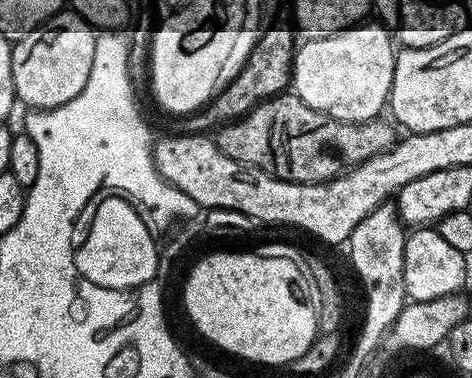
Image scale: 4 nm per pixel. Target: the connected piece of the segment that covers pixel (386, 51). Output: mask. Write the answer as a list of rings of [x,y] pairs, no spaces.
[[[369,22],[345,27],[333,35],[306,38],[306,43],[298,46],[291,87],[311,109],[348,123],[378,118],[386,110],[397,60],[395,39],[390,28]]]

